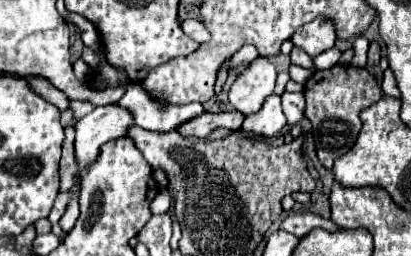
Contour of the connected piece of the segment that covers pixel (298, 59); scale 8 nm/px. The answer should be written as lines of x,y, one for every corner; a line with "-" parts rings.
294,47
292,53
290,53
290,59
294,65
300,65
300,67
306,67
306,69
314,69
312,67
312,59
306,55
306,51
302,51
300,47

